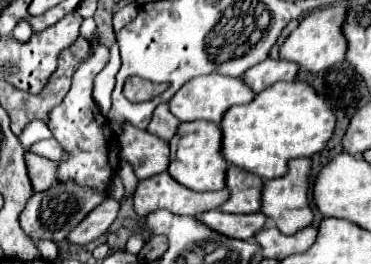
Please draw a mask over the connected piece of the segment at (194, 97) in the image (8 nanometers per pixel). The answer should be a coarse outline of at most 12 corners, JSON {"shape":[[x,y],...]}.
{"shape":[[220,73],[194,77],[168,101],[180,121],[218,125],[254,93]]}

